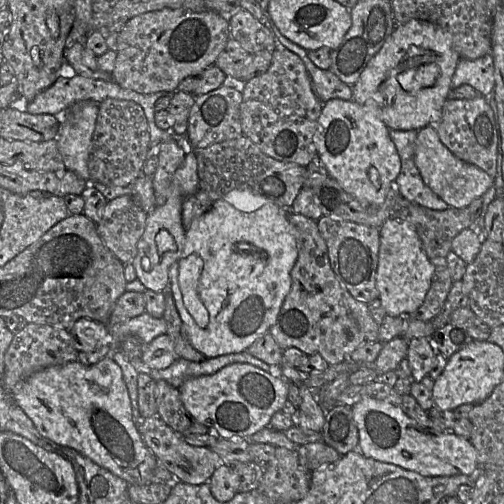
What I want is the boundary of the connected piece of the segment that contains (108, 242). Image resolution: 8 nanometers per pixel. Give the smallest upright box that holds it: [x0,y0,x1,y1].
[97,195,147,265]

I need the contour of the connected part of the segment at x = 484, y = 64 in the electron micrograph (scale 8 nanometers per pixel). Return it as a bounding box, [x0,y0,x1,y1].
[451,54,494,96]

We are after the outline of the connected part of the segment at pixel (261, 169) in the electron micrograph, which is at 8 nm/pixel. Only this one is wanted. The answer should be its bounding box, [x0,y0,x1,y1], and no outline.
[188,135,307,209]

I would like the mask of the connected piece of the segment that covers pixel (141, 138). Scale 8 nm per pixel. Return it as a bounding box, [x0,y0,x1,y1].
[88,99,150,187]

